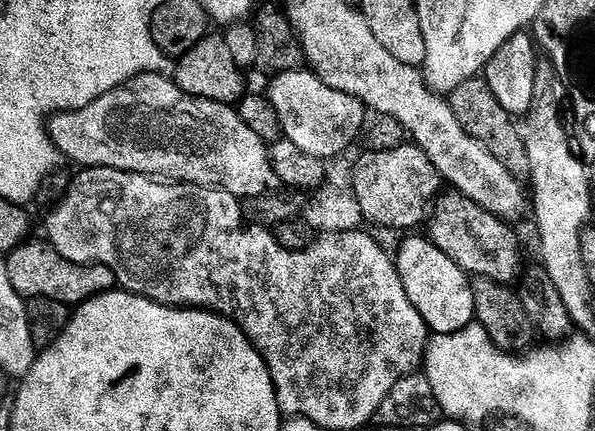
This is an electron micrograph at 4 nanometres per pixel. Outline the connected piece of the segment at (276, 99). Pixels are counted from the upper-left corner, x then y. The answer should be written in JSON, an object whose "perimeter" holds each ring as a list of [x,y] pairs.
{"perimeter":[[[306,67],[279,73],[271,81],[274,82],[270,85],[268,100],[278,116],[281,136],[294,143],[304,155],[331,159],[359,140],[368,110],[352,95],[328,87],[317,73]]]}

